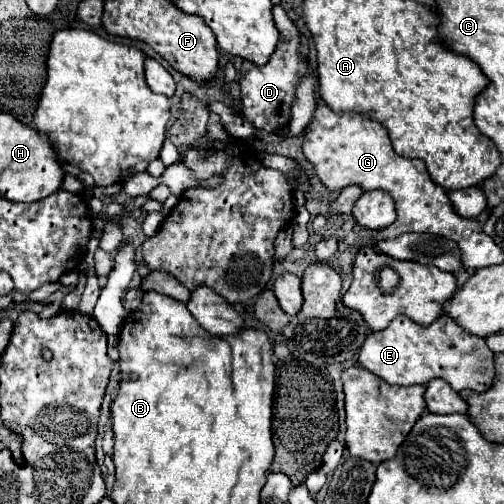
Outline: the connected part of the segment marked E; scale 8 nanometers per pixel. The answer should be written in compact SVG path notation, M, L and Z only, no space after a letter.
M398 315L386 329L368 333L358 361L390 385L426 385L430 379L440 377L448 381L454 391L474 389L482 393L494 379L494 353L490 353L486 341L462 329L448 315L442 315L428 327L410 321L406 315Z

